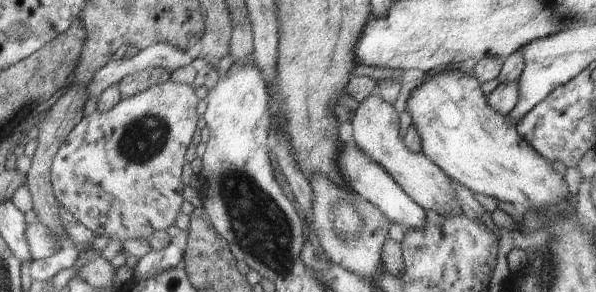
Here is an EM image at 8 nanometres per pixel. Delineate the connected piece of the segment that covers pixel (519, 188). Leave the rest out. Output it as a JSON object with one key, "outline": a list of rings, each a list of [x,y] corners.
{"outline":[[[456,69],[426,77],[407,97],[406,109],[421,137],[422,154],[473,193],[516,205],[527,219],[539,209],[568,200],[564,176],[553,169],[553,162],[519,137],[516,123],[489,107],[475,75]]]}

